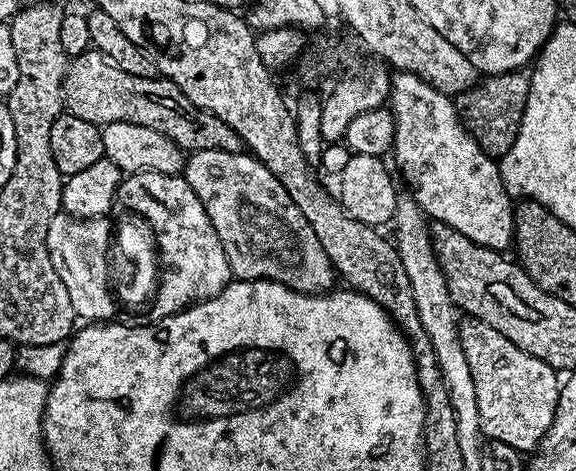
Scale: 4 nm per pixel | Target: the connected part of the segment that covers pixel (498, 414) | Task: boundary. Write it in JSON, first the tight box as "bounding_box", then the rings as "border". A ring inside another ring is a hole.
{"bounding_box":[460,323,560,450],"border":[[[466,323],[460,328],[462,349],[476,386],[483,437],[519,450],[525,449],[525,444],[541,445],[552,426],[560,387],[559,373],[548,366],[548,362],[520,350],[520,346],[508,342],[504,334],[486,324]]]}

